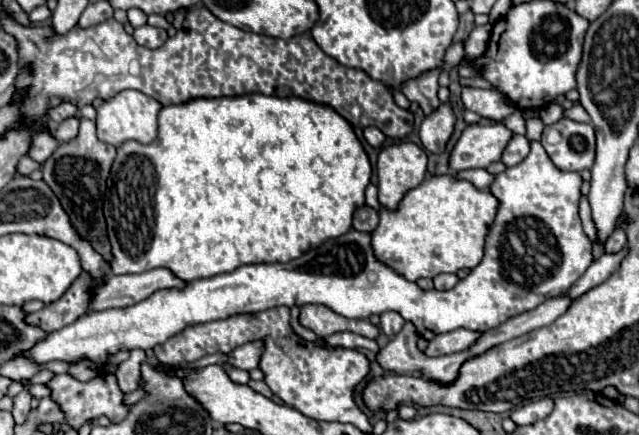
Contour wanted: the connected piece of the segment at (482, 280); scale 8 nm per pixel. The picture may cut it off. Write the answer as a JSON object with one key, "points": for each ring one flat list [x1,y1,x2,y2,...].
{"points":[[539,141,531,143,529,155,515,167,507,167,499,173,489,187,489,191,497,197,499,207,497,215,489,227,485,237,485,255,471,273,461,279,453,289,437,291,429,289,423,291,416,282,407,281,405,277,397,275,387,265,379,263,371,255,371,237,367,233,359,233,355,229,347,231,341,237,327,239,319,247,305,251,299,259,291,263,259,263,259,265,243,265,231,273,221,273,207,279,195,279,187,283,185,289,165,289,153,293,149,299,125,307,125,309,107,309,107,311,93,311,83,315,75,323,49,333,47,339,39,341,25,357,35,359,37,363,47,363,53,359,61,361,79,361,89,359,97,365,103,365,107,355,117,353,119,349,149,349,155,345,165,343,175,333,183,331,187,325,207,323,215,319,227,319,239,313,257,313,271,309,275,305,285,307,301,307,305,303,319,303,335,313,349,317,349,319,367,319,369,315,381,315,385,311,397,311,405,321,411,321,421,337,431,341,435,335,449,333,453,329,471,329,471,331,487,331,493,329,507,319,535,309,549,297,557,297,565,293,591,265,591,239,585,235,579,219,579,197,581,197,581,175,575,171,559,171,555,163,551,163,549,155,545,153]]}

